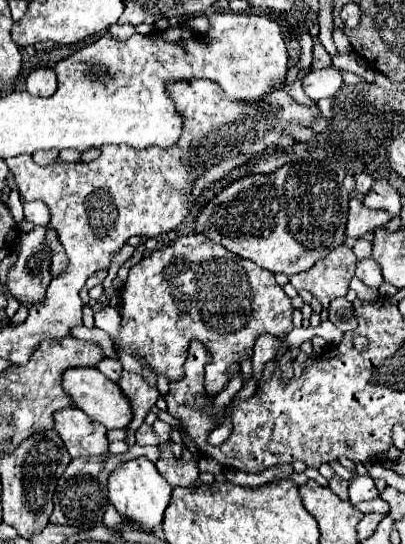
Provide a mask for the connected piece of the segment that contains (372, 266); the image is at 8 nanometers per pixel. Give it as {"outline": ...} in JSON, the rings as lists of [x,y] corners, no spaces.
{"outline":[[[363,259],[357,263],[357,277],[369,285],[369,287],[379,287],[383,283],[383,275],[381,275],[381,267],[373,261],[373,259]]]}

